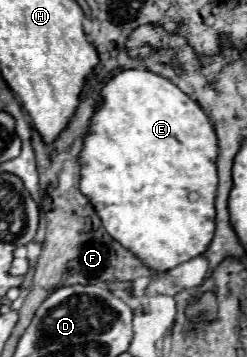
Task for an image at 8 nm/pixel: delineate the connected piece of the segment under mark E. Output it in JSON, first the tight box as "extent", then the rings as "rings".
{"extent":[80,70,218,272],"rings":[[[124,70],[116,78],[112,78],[104,88],[102,88],[102,100],[98,112],[92,116],[90,122],[90,132],[84,140],[84,148],[80,152],[80,164],[82,164],[82,178],[80,178],[80,190],[88,200],[92,202],[96,214],[100,216],[106,232],[118,240],[124,248],[134,252],[144,264],[154,270],[154,272],[168,272],[174,270],[176,266],[204,254],[214,238],[214,228],[216,228],[216,210],[214,210],[214,200],[216,200],[216,190],[218,190],[218,172],[216,172],[216,158],[218,158],[218,138],[214,132],[212,122],[208,116],[202,112],[202,108],[188,98],[172,80],[146,72],[146,70]]]}

